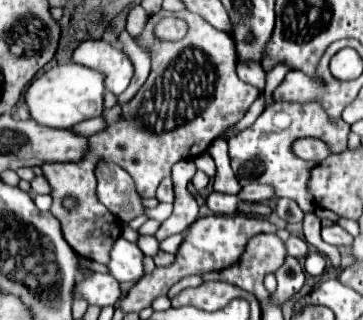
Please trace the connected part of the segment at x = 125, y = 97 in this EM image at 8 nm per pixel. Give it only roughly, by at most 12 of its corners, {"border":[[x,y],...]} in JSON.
{"border":[[127,32],[119,36],[123,52],[135,66],[135,76],[119,96],[119,104],[131,102],[149,76],[151,58]]}

